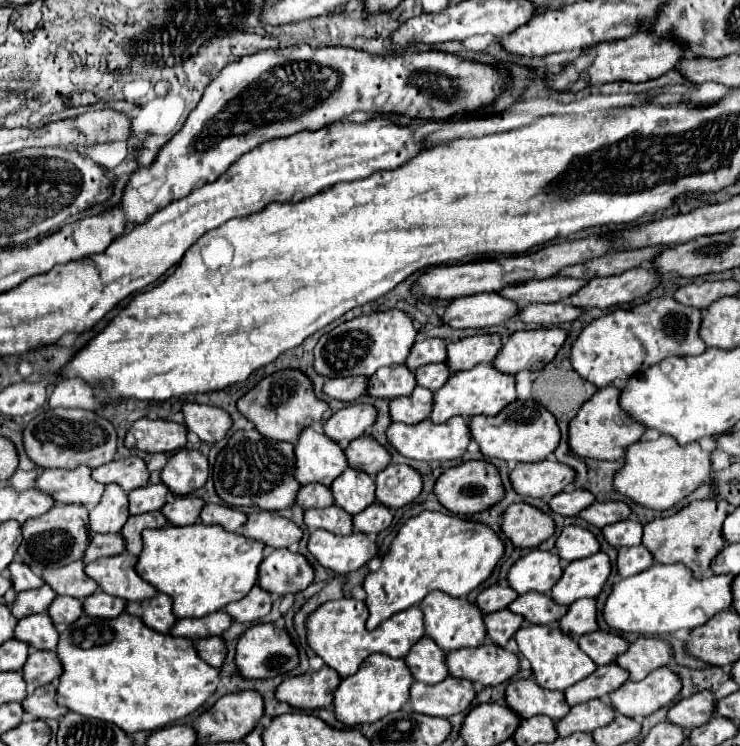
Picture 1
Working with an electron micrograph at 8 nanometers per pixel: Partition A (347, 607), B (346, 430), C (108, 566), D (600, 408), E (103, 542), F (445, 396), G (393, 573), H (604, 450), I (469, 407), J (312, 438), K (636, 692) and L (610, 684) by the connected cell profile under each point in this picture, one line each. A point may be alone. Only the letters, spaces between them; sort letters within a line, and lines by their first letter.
A
B
C
D H
E
F I
G
J
K
L

